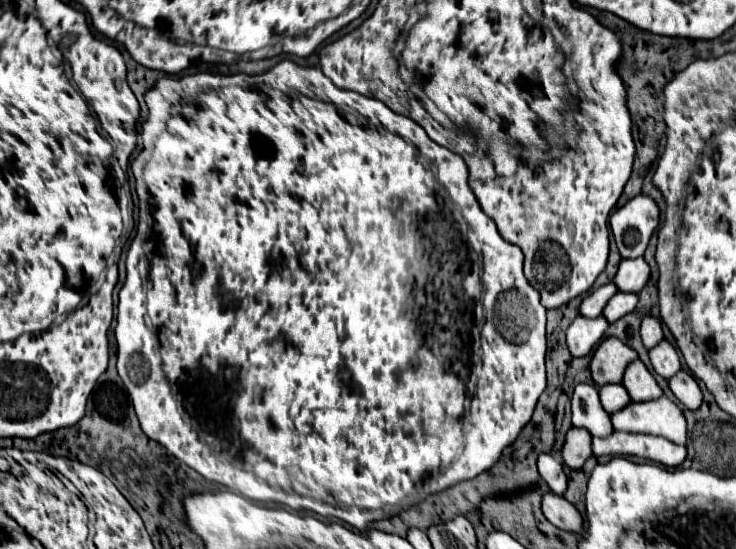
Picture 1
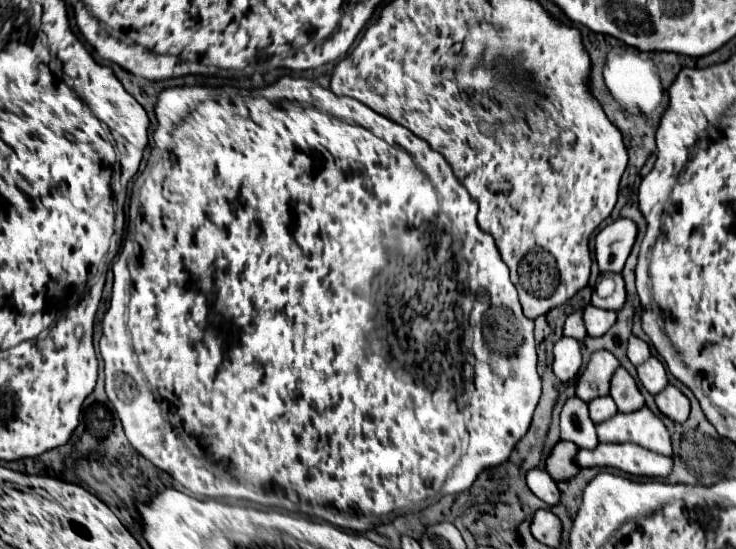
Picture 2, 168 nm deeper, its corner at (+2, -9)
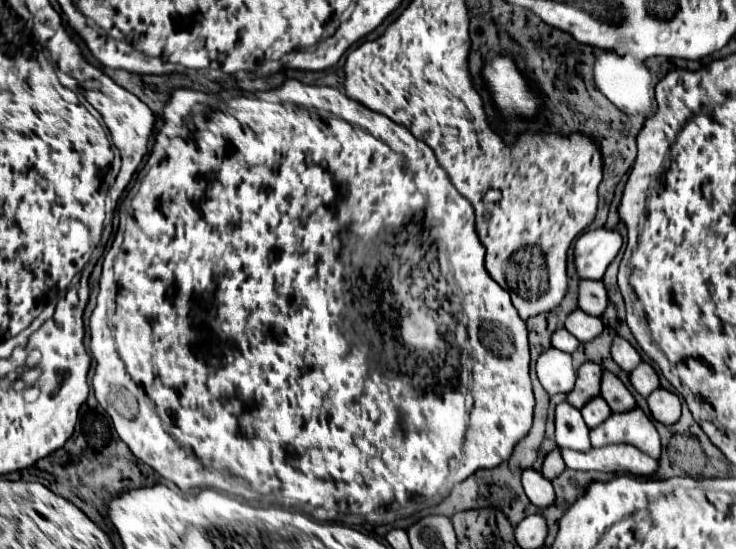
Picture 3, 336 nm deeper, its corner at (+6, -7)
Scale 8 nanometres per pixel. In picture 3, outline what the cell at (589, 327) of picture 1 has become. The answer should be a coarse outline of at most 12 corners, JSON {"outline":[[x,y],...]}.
{"outline":[[549,348],[537,360],[537,376],[549,396],[575,384],[571,356]]}

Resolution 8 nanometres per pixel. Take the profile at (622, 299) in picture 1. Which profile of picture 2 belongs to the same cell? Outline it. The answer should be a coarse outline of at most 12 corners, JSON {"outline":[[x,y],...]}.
{"outline":[[587,306],[587,334],[603,336],[615,324],[617,312]]}

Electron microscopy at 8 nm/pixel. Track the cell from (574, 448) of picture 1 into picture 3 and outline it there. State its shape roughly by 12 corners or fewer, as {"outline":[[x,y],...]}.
{"outline":[[559,448],[547,454],[541,472],[547,480],[565,470]]}

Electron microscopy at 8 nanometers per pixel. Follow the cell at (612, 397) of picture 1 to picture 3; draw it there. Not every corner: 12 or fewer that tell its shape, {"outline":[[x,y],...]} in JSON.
{"outline":[[597,396],[581,414],[589,428],[599,426],[611,416],[611,408]]}

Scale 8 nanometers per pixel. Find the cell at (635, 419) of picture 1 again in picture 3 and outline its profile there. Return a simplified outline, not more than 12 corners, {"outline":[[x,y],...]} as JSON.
{"outline":[[641,408],[611,414],[591,446],[627,442],[659,458],[661,442]]}

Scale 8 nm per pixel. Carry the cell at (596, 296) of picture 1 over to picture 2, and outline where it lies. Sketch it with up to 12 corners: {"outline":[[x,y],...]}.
{"outline":[[583,310],[567,316],[563,334],[583,340],[587,336]]}

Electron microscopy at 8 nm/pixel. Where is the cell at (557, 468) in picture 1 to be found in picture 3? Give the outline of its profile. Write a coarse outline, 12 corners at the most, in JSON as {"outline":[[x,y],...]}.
{"outline":[[533,468],[523,470],[523,490],[539,510],[555,500],[551,482]]}

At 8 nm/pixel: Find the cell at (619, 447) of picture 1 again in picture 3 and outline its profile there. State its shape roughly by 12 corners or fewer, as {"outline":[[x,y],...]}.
{"outline":[[631,444],[561,450],[571,470],[649,476],[657,460]]}

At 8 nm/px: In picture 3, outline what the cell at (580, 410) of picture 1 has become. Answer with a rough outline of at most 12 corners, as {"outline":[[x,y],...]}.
{"outline":[[577,408],[555,410],[559,448],[591,450],[589,428]]}

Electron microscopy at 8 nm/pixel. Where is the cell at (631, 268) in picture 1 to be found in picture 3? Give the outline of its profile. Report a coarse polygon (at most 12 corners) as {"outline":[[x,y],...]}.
{"outline":[[581,280],[579,310],[601,316],[607,292],[601,280]]}

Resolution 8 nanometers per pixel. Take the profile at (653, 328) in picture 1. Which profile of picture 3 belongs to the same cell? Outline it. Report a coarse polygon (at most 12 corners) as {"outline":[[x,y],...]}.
{"outline":[[615,336],[611,356],[617,366],[631,372],[641,362],[627,340]]}

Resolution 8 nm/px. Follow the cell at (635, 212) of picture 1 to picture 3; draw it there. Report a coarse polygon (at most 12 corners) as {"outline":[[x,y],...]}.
{"outline":[[589,230],[573,248],[577,276],[601,280],[621,234]]}

